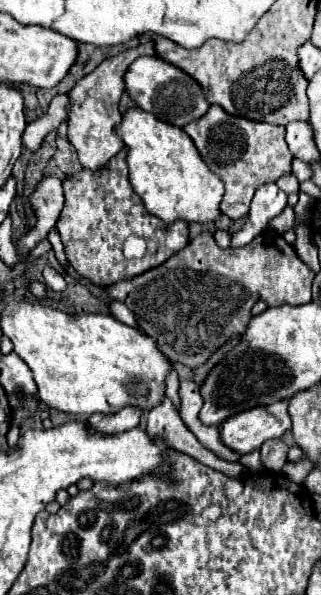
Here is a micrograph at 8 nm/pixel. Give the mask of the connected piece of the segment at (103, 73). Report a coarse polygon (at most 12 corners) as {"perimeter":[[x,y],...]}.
{"perimeter":[[124,50],[68,92],[68,140],[84,168],[100,170],[122,142],[116,126],[124,74],[154,54]]}

